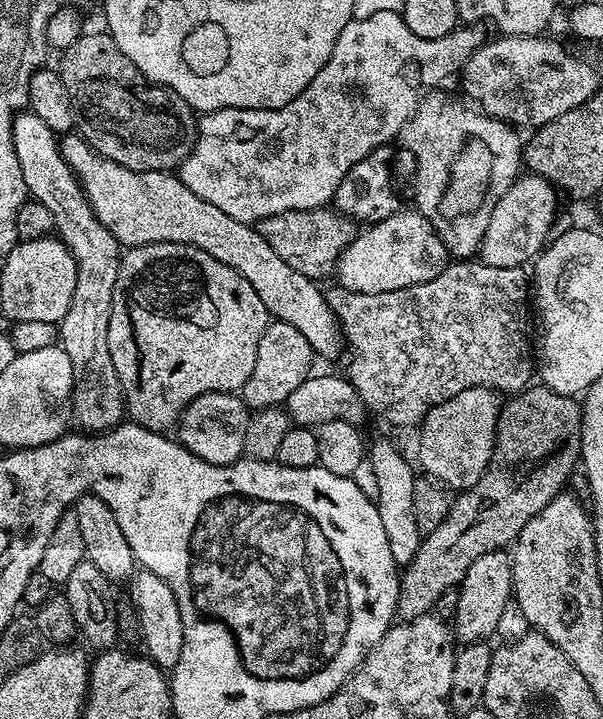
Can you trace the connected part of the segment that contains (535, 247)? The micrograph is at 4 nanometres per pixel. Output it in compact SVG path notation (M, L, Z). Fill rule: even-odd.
M524 174L506 190L495 204L478 256L481 263L503 269L519 268L531 263L547 245L558 208L557 189L541 176Z

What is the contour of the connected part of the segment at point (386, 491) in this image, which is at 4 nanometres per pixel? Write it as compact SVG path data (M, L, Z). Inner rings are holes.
M376 440L373 444L371 441L366 458L372 464L374 476L378 478L378 498L374 503L378 510L378 518L382 518L382 526L386 530L386 542L390 542L390 554L394 554L396 565L406 566L418 554L422 539L414 510L417 469L414 464L412 469L411 462L388 440Z

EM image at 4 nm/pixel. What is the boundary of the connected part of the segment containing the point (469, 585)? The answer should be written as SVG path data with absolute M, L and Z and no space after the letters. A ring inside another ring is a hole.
M507 551L482 554L474 566L466 570L464 580L458 586L458 606L454 619L454 636L461 645L478 644L489 639L498 626L498 620L508 600L514 596L512 557Z

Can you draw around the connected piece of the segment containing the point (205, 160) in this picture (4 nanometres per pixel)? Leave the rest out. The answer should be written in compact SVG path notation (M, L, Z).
M378 10L378 14L370 14L370 18L357 20L353 18L348 25L338 34L338 42L322 70L306 86L306 90L298 98L294 98L286 106L281 108L220 108L216 112L209 112L201 115L198 120L198 131L196 134L196 145L192 147L192 153L184 160L178 169L180 181L194 190L198 198L206 198L206 202L218 206L218 210L223 210L230 218L240 220L244 224L255 225L257 220L264 220L267 216L282 214L286 210L310 210L311 208L325 207L335 197L338 186L342 178L366 154L370 154L376 148L383 148L389 142L395 141L401 130L406 126L406 122L419 106L426 90L436 90L447 76L452 76L463 69L464 64L473 54L486 43L483 27L480 26L457 26L450 34L442 38L418 38L410 26L406 26L403 15L390 10Z

